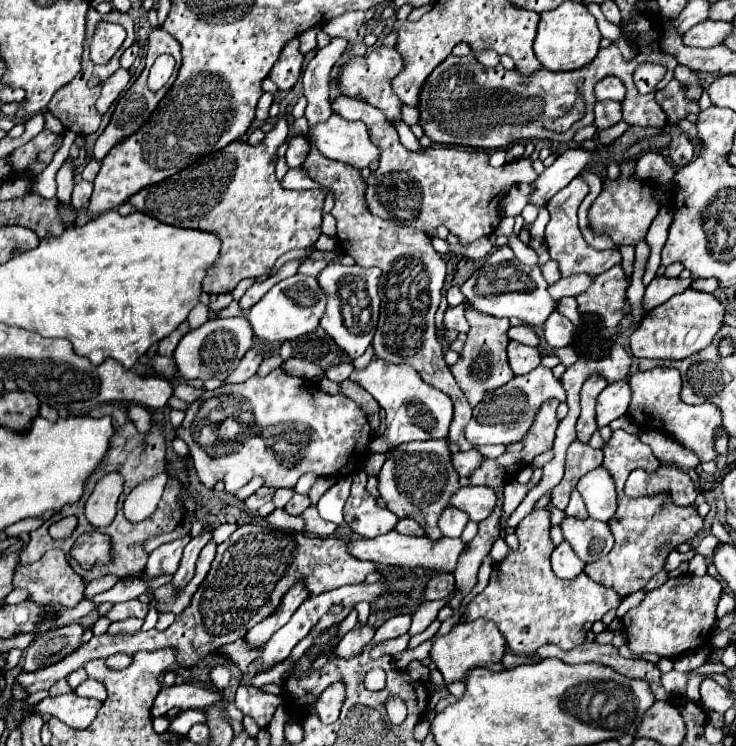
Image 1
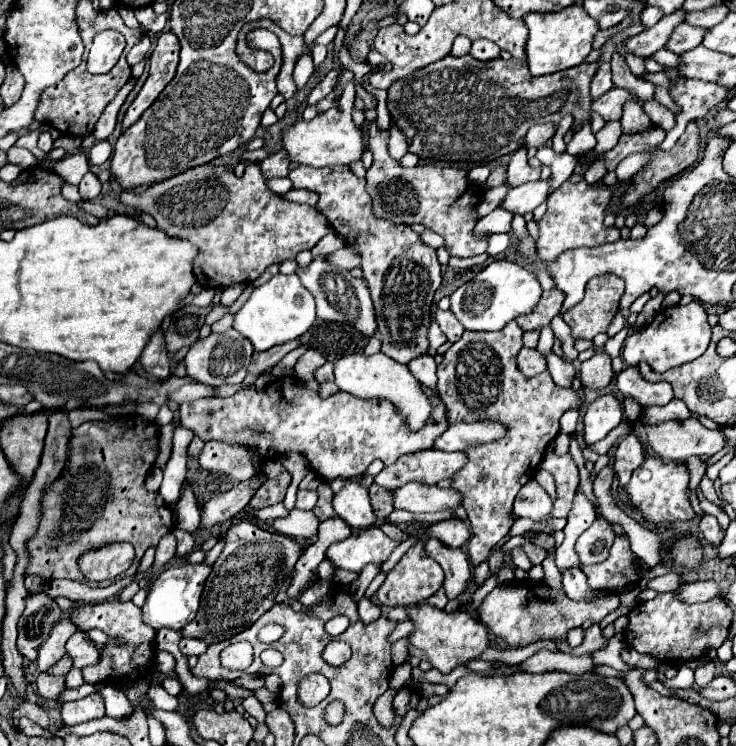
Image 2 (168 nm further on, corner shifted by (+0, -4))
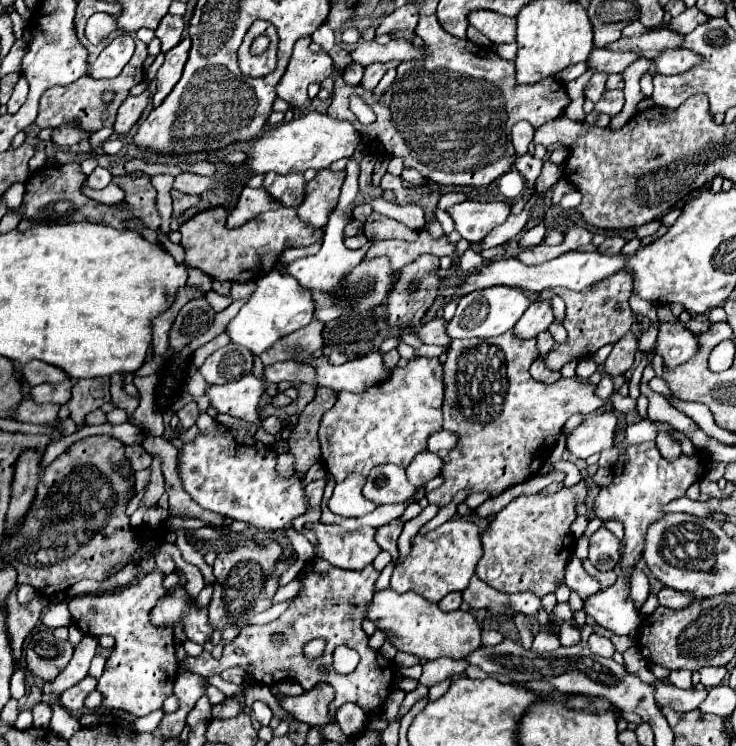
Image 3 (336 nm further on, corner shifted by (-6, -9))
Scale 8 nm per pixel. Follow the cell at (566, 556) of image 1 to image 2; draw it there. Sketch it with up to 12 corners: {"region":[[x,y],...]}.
{"region":[[580,568],[562,574],[566,596],[592,600],[608,596],[610,590],[590,588]]}

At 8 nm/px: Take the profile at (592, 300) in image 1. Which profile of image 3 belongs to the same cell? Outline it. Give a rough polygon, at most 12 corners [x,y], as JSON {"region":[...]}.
{"region":[[628,273],[580,293],[540,292],[566,303],[564,345],[544,359],[554,371],[616,343],[634,323]]}

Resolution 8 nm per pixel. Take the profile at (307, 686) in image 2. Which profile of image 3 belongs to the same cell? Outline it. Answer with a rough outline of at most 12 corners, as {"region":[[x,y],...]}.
{"region":[[318,683],[278,705],[308,725],[330,723],[334,687]]}

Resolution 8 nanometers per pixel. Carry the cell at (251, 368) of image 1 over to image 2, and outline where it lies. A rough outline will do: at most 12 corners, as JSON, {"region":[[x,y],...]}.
{"region":[[290,340],[270,352],[254,352],[248,370],[252,374],[276,366],[300,340]]}

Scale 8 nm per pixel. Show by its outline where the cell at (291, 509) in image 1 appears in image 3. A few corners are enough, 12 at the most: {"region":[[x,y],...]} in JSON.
{"region":[[326,479],[306,485],[308,511],[293,520],[292,526],[301,530],[306,522],[320,519],[320,505]]}

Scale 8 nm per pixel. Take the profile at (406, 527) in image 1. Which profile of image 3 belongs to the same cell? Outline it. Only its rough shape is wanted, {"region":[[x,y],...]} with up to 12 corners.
{"region":[[390,521],[376,531],[376,541],[384,551],[398,557],[398,535],[402,521]]}

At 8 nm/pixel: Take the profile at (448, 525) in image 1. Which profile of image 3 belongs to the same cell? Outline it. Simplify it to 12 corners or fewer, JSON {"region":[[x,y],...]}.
{"region":[[454,517],[412,539],[390,587],[438,603],[468,587],[478,527]]}

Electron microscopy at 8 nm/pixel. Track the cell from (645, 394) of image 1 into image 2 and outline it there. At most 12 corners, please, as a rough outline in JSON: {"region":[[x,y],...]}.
{"region":[[626,366],[616,386],[640,406],[672,400],[672,386],[646,382],[638,366]]}

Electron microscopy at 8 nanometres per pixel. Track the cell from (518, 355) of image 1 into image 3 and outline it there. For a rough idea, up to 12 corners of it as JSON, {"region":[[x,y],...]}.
{"region":[[540,357],[532,363],[530,375],[542,383],[554,383],[560,373],[548,369]]}

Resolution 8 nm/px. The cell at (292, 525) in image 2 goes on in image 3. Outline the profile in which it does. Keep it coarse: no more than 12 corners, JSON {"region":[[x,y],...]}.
{"region":[[308,523],[318,555],[340,569],[362,571],[382,551],[374,527],[344,533]]}

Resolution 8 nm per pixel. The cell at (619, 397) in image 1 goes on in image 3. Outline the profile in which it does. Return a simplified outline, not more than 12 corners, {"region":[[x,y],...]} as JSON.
{"region":[[590,413],[566,437],[580,459],[614,445],[618,419]]}

